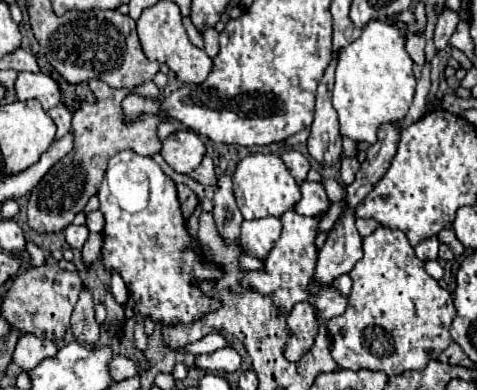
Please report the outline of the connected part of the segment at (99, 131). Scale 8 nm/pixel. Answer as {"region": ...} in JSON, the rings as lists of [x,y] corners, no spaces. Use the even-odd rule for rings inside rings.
{"region":[[[97,79],[89,81],[89,89],[95,95],[95,103],[83,103],[73,115],[73,151],[61,161],[57,161],[51,171],[39,181],[39,185],[31,191],[27,217],[31,229],[37,233],[59,233],[63,231],[63,227],[71,225],[73,217],[81,213],[87,201],[97,193],[107,169],[107,161],[115,153],[129,149],[137,155],[155,155],[161,151],[161,141],[157,139],[159,119],[155,119],[155,115],[143,115],[143,119],[133,125],[123,123],[121,101],[131,91],[115,91],[113,87],[107,87],[107,83]]]}

